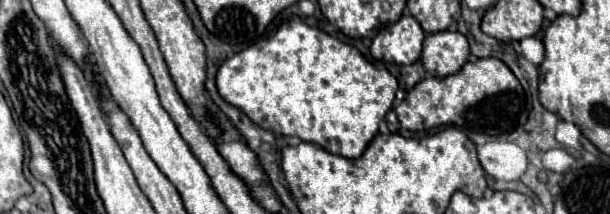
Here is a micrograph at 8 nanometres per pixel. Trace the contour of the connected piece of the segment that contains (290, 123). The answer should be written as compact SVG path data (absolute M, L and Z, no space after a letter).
M293 17L291 21L283 23L277 33L259 40L259 45L251 45L227 59L217 71L217 89L227 103L245 111L245 115L259 127L279 127L281 135L295 135L301 141L321 145L333 155L357 159L377 135L379 123L391 109L397 79L387 69L377 69L371 65L355 47L303 23L299 17Z

